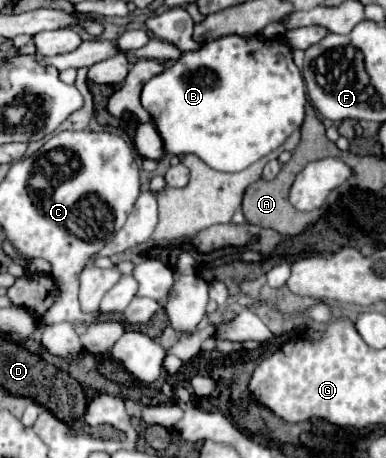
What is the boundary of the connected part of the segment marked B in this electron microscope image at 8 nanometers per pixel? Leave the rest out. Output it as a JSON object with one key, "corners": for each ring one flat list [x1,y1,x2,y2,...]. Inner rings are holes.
{"corners":[[258,33,222,35,202,43,196,51,184,51,172,67,142,87,142,107,150,113,164,141,164,151,170,155,194,153,216,171,242,171,278,149,304,123,306,101,306,83,294,65,292,49]]}

